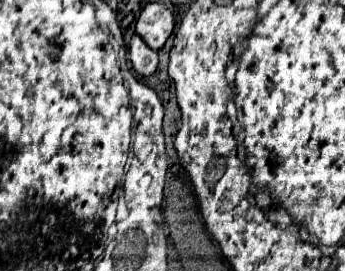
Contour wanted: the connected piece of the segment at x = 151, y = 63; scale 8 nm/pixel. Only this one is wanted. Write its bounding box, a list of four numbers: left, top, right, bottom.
[128,35,158,75]

